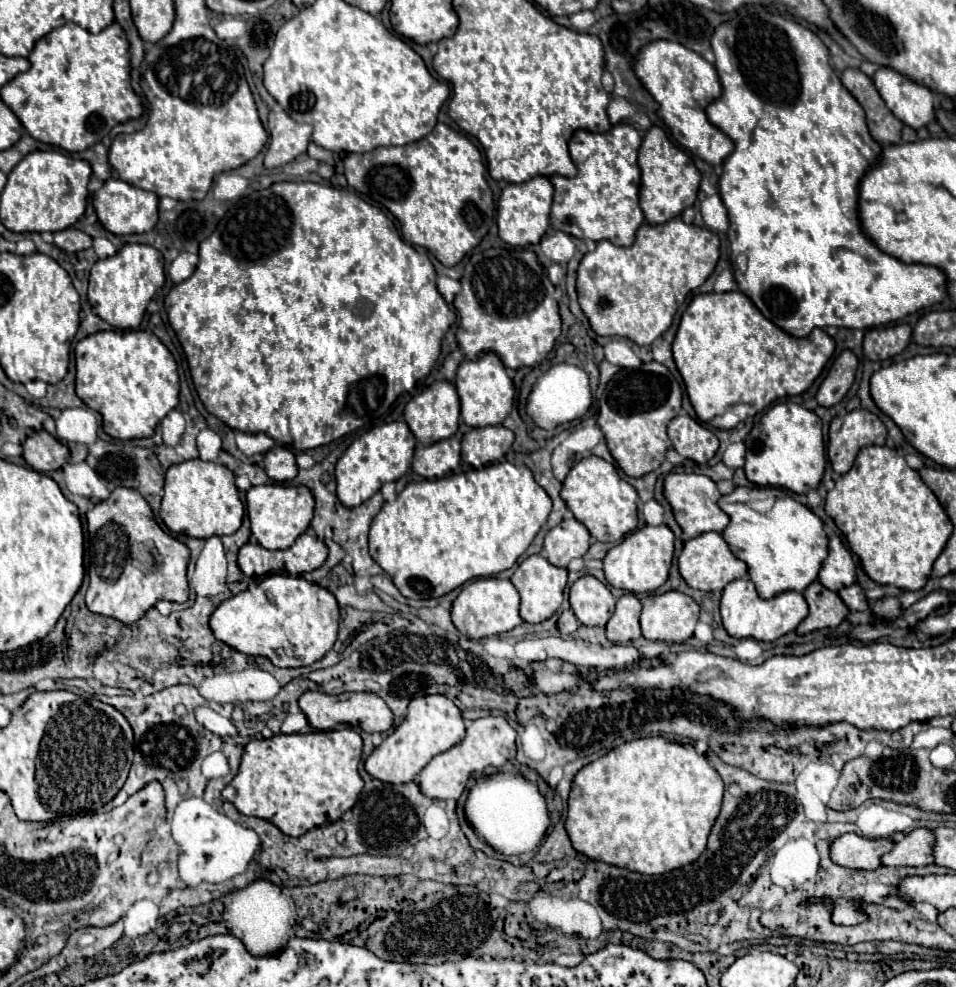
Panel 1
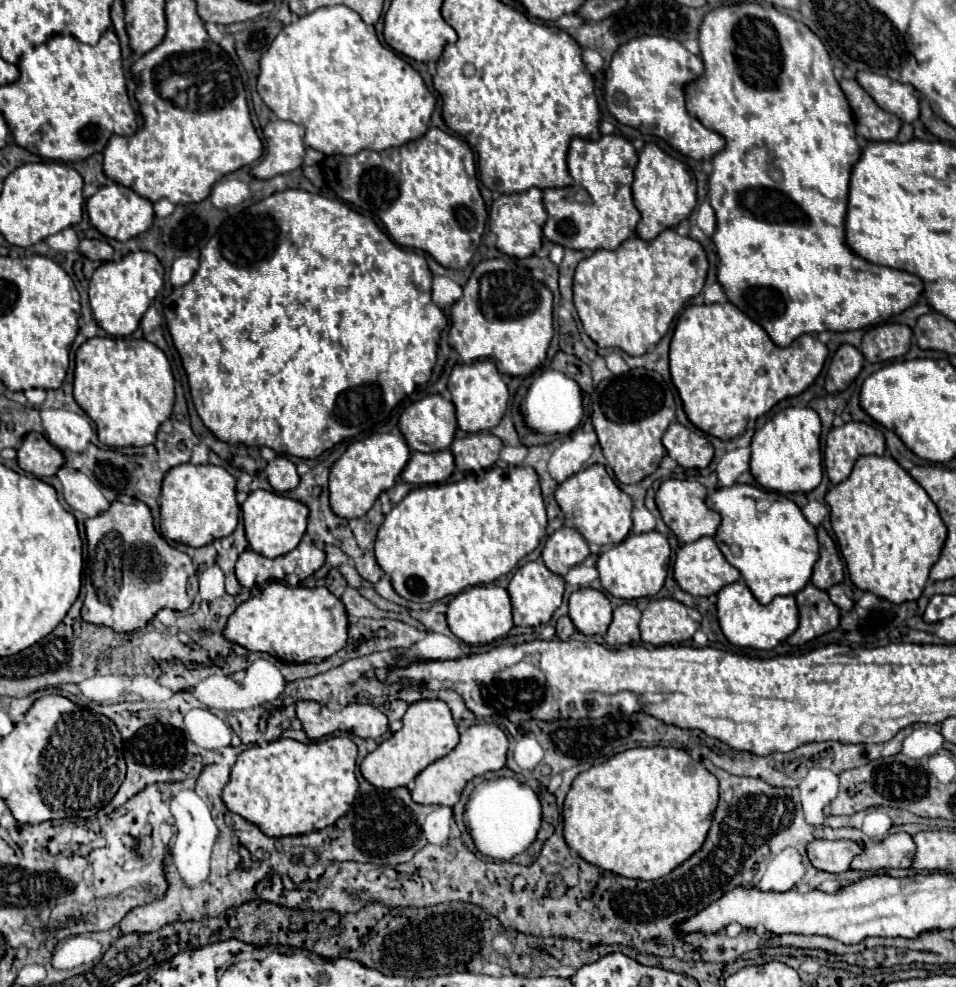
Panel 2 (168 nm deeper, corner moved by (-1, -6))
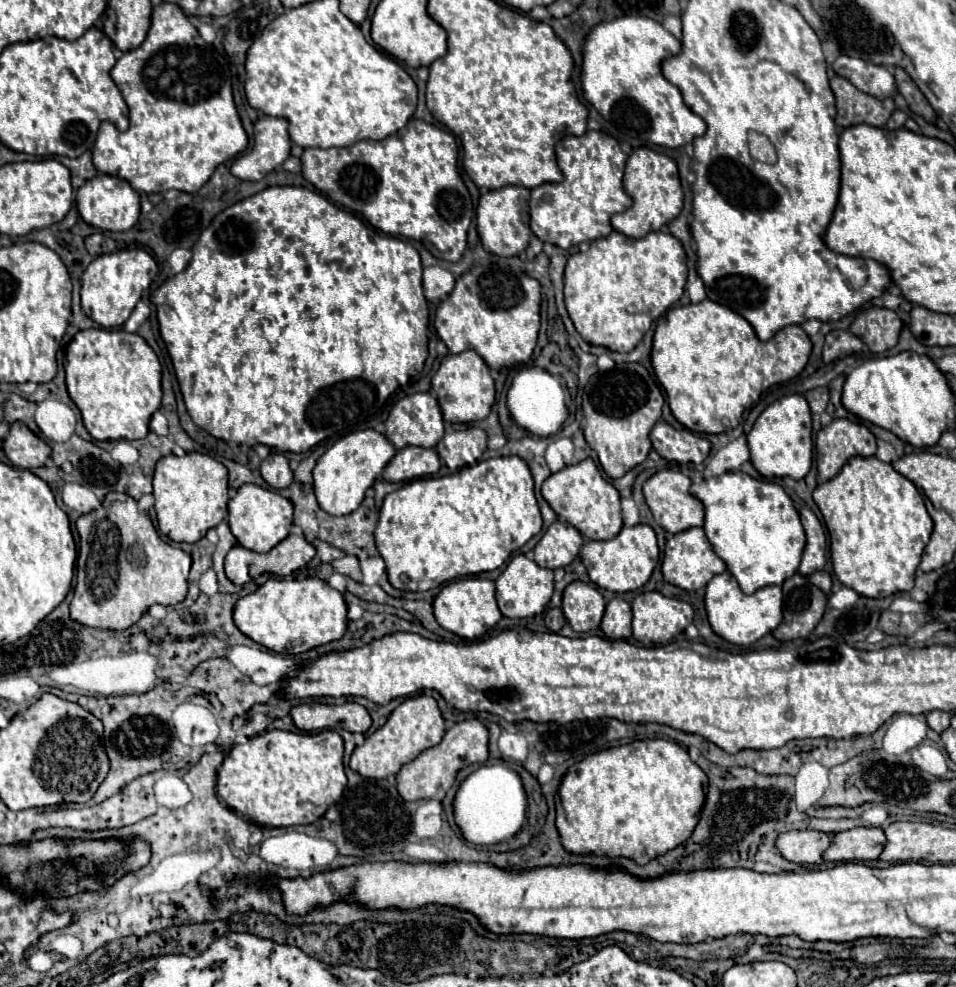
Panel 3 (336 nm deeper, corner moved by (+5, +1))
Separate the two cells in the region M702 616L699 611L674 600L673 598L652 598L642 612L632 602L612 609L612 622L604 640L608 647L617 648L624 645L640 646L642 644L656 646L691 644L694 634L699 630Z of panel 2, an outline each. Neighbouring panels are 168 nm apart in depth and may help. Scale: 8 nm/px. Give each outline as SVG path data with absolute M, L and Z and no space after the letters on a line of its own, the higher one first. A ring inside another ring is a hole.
M652 598L639 621L642 643L652 647L691 644L701 620L697 609L678 600Z
M625 601L624 604L613 608L612 622L604 636L606 645L612 648L642 645L639 631L641 617L642 612L632 602Z

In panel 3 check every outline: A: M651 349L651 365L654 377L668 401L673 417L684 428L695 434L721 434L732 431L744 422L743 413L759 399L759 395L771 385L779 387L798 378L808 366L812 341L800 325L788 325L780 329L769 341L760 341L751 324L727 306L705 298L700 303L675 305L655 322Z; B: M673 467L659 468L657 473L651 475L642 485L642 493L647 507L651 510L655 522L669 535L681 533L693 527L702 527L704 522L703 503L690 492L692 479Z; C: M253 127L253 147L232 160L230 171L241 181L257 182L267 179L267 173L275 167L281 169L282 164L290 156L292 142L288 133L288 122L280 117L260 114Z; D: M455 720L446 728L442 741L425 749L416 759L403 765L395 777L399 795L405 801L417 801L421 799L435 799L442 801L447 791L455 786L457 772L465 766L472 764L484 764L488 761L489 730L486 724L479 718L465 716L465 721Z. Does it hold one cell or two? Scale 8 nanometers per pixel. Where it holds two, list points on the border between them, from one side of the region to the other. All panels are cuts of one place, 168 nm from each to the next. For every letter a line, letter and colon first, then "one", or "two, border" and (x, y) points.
A: one
B: one
C: one
D: one

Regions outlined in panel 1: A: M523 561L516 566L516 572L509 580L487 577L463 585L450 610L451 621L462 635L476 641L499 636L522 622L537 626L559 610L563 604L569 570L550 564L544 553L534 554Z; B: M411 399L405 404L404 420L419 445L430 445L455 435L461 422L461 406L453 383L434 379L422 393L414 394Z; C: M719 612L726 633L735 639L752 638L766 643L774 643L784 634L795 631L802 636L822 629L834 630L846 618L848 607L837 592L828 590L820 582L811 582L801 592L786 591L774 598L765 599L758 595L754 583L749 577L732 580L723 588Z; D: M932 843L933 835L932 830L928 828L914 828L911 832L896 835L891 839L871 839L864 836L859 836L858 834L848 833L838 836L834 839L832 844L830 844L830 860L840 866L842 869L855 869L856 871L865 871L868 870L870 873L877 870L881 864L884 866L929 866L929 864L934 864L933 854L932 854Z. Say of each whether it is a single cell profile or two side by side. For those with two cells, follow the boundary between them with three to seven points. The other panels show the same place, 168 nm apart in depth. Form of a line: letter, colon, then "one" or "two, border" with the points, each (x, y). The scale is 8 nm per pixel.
A: two, border (510, 579), (519, 595), (518, 613), (523, 621)
B: one
C: two, border (803, 593), (802, 595), (808, 610), (807, 614), (795, 627), (795, 630)
D: two, border (893, 838), (891, 848), (879, 858), (881, 863)

